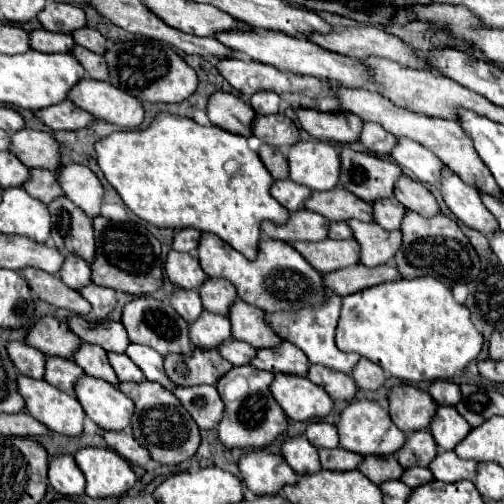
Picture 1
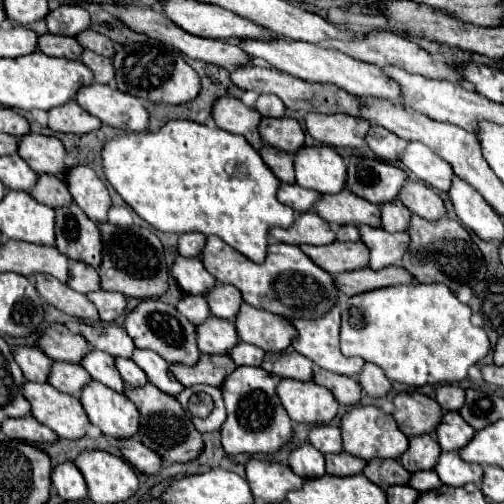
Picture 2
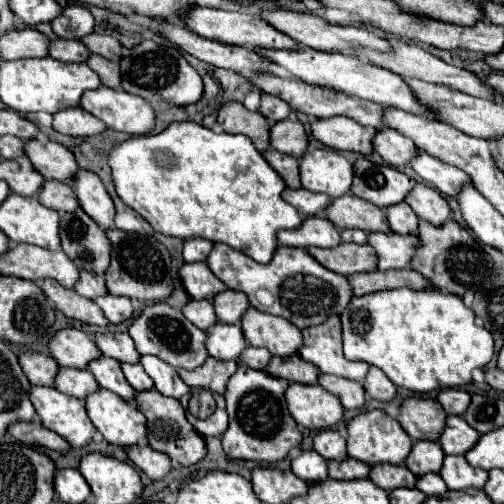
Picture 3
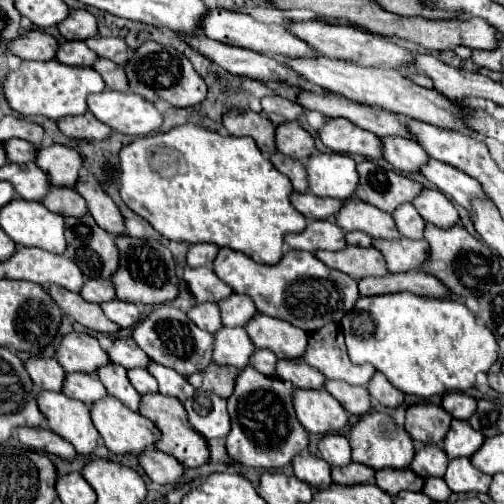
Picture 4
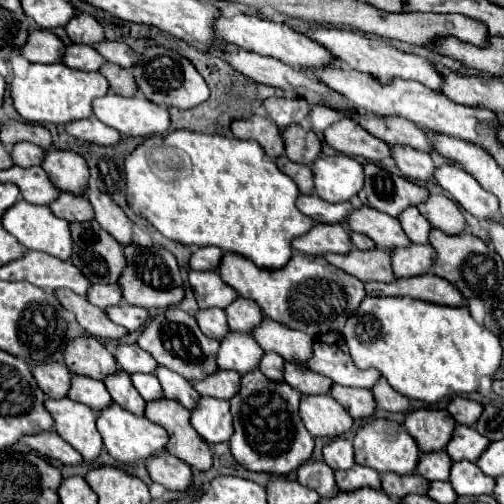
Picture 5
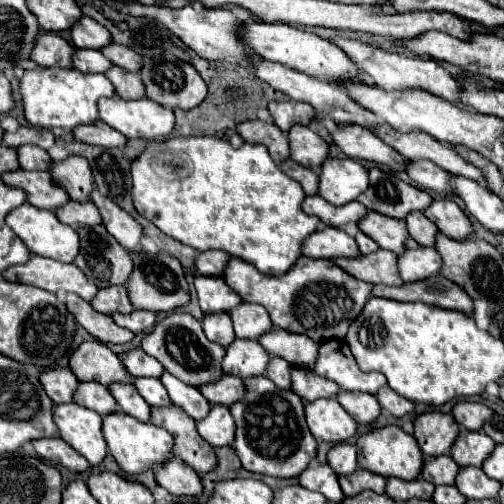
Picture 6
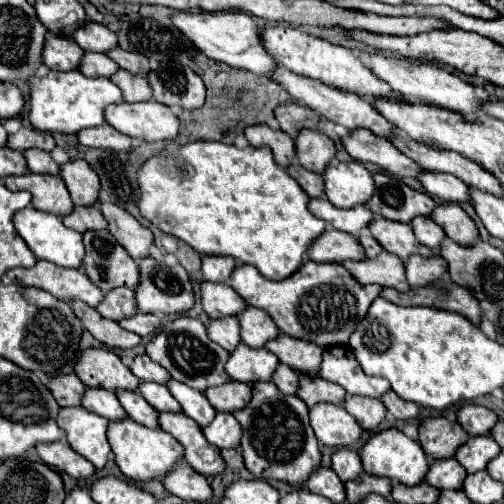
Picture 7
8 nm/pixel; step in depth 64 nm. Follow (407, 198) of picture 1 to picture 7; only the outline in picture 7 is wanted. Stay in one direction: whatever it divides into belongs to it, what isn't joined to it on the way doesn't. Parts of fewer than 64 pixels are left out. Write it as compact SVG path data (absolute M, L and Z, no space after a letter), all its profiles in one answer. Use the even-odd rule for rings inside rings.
M438 204L432 210L430 216L438 226L442 226L442 230L446 232L448 238L452 238L454 242L466 246L472 244L472 240L478 236L478 228L472 222L472 218L458 206L458 204Z

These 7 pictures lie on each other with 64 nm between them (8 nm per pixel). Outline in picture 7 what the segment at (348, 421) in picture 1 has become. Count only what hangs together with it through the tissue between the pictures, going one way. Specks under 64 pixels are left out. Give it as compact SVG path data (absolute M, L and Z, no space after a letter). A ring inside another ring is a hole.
M388 428L388 430L376 432L374 436L370 436L370 440L360 450L360 460L362 460L366 474L386 476L386 478L402 482L406 486L420 484L428 472L428 460L426 460L422 446L396 428Z

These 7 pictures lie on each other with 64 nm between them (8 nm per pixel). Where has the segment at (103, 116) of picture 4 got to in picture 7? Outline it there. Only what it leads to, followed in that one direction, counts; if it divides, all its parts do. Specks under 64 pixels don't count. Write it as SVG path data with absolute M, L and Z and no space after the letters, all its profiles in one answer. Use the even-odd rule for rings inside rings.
M160 102L110 104L104 108L104 118L118 132L146 142L174 140L180 130L174 110Z

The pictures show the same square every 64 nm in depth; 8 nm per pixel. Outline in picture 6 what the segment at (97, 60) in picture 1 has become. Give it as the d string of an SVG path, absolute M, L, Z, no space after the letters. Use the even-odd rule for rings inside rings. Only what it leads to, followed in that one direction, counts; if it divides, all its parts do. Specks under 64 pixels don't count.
M112 66L106 72L106 78L112 82L112 86L116 88L116 94L124 100L138 100L144 98L144 84L138 72L126 72L124 68Z

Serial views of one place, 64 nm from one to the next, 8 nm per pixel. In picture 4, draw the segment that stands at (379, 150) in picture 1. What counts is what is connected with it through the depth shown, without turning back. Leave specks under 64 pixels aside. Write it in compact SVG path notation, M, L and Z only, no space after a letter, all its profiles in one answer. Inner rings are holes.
M386 136L382 138L382 148L384 148L384 158L400 172L418 172L420 166L426 164L428 154L420 144L416 144L412 138L404 136Z

